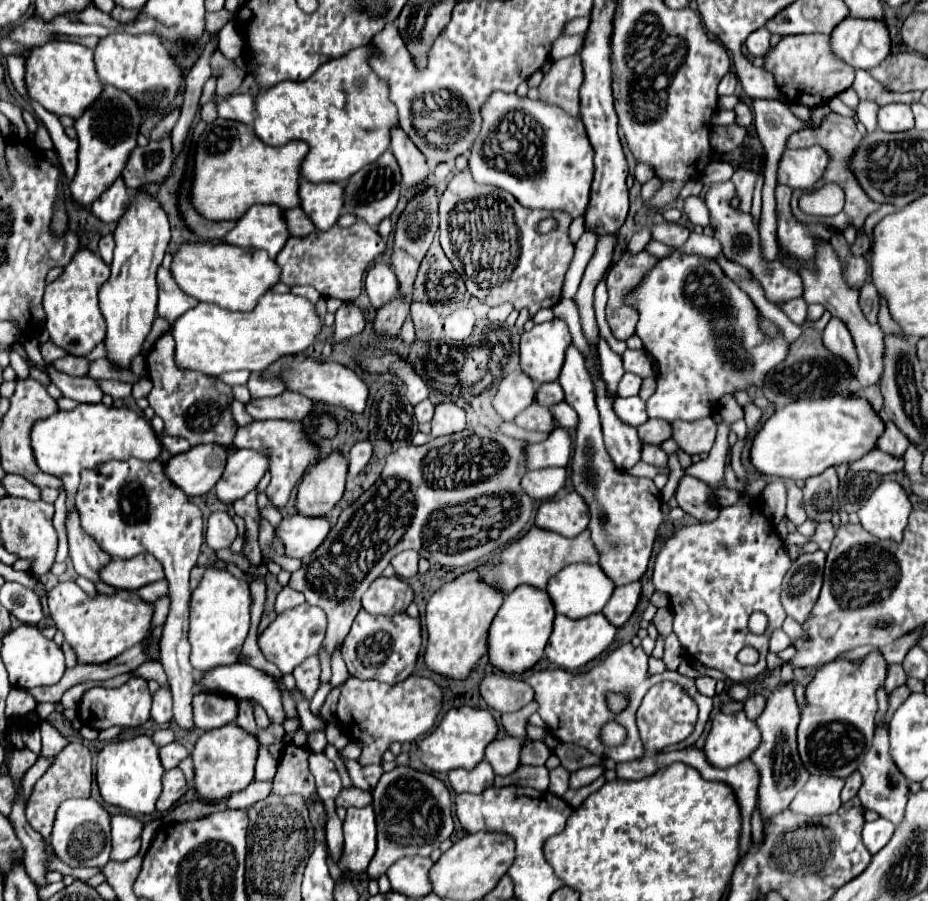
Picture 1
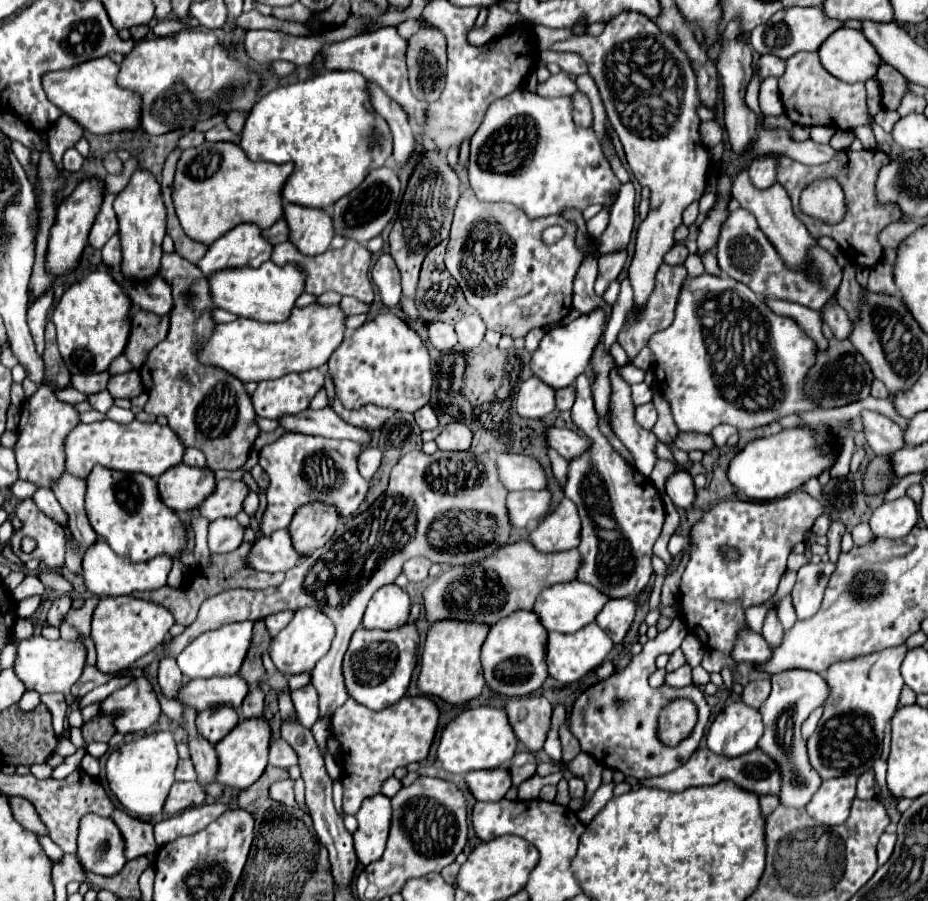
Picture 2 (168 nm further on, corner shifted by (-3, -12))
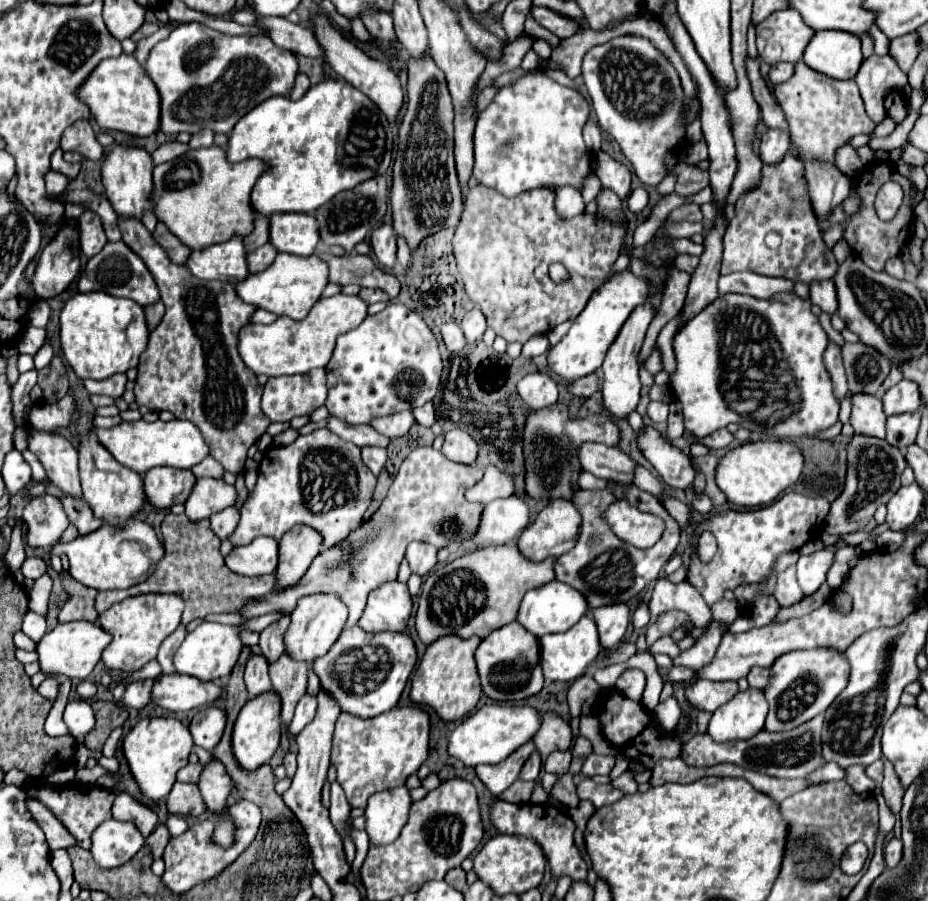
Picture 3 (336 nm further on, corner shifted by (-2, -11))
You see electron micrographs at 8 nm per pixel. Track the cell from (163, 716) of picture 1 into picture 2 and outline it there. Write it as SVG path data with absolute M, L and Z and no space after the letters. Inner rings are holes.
M166 658L160 662L158 666L158 684L162 688L162 694L168 698L168 700L176 700L178 696L178 690L182 686L182 672L180 668L176 666L176 660L174 658Z

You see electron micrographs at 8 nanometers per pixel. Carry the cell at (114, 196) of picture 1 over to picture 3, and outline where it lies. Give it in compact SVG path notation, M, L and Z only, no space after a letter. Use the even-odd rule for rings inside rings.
M85 211L77 219L77 231L79 231L79 249L85 257L97 255L107 243L107 235L103 231L101 219L93 211Z

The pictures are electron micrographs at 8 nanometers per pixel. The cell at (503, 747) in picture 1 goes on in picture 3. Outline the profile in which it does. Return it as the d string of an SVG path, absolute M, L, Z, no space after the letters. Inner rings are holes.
M535 751L529 759L527 759L527 763L523 765L523 771L521 771L521 779L525 779L525 781L535 781L537 777L539 777L539 771L541 771L541 755Z

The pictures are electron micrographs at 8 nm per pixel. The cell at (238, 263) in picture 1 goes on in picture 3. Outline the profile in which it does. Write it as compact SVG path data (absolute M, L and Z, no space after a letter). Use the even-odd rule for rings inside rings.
M279 253L265 271L249 275L245 281L241 281L237 293L245 303L253 303L259 309L267 309L275 315L287 315L299 321L305 319L317 299L321 299L321 293L325 291L327 283L327 263L317 253L309 257Z

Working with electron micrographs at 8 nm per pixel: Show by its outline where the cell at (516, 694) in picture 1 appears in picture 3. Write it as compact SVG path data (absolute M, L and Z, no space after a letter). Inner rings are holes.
M543 713L541 729L533 737L533 741L537 745L537 751L545 759L553 751L567 751L573 745L573 733L571 733L569 723L565 723L561 717Z

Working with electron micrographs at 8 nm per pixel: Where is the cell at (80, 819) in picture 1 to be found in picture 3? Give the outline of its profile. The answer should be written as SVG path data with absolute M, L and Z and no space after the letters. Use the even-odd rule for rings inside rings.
M109 819L93 833L93 859L99 867L111 869L127 863L145 843L145 837L135 823Z

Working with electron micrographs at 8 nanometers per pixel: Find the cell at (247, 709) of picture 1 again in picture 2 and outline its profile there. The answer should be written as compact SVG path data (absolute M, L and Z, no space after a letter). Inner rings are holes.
M254 686L252 692L248 692L244 704L240 706L240 716L244 720L248 720L248 718L260 718L262 716L262 708L264 708L264 694L262 694L260 686Z

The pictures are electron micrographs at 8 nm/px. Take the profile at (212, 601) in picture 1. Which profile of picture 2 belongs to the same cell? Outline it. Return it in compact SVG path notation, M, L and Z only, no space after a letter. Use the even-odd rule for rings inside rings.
M249 620L232 622L232 624L226 624L226 626L218 628L218 630L210 630L210 632L200 634L176 658L182 674L188 680L194 680L194 678L212 678L212 676L234 676L234 674L238 674L240 664L244 662L244 656L246 656L246 652L250 648L250 642L252 642L253 626L254 622Z

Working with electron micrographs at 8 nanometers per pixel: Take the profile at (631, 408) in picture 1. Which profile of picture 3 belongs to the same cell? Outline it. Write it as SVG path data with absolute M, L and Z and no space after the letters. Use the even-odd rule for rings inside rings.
M651 401L647 413L649 413L653 423L665 423L667 415L669 415L669 405L667 403L655 403L655 401Z

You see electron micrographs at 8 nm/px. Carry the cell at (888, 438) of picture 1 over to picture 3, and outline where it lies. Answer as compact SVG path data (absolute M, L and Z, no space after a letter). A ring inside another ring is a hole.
M853 395L851 425L861 435L885 439L885 413L877 395Z

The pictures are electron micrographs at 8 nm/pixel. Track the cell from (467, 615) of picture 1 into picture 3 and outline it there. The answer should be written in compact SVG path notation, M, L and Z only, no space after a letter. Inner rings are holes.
M445 635L431 643L411 679L411 701L419 705L429 705L445 723L457 721L465 717L469 711L473 711L481 697L481 685L473 657L479 643L479 637L461 639L457 635Z

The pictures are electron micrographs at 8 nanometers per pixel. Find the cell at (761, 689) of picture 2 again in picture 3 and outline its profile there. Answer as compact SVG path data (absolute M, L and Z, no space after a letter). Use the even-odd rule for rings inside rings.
M753 667L749 671L749 675L747 675L747 681L749 681L751 687L763 689L767 685L767 681L769 681L769 669L767 667Z

